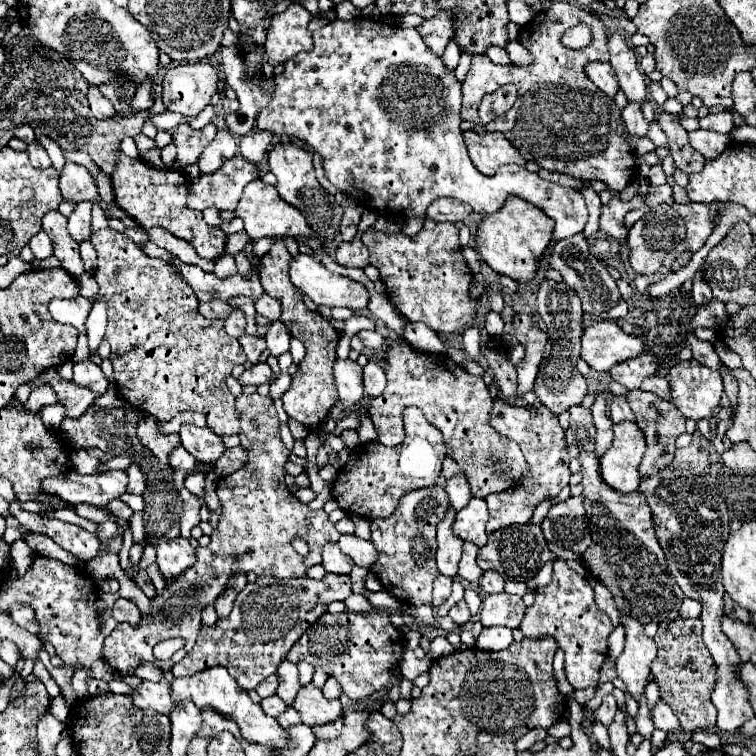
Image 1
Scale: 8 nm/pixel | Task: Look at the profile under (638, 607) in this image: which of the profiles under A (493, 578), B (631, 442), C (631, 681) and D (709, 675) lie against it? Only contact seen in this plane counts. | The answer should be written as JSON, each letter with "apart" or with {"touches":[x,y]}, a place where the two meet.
{"A":"apart","B":{"touches":[607,483]},"C":{"touches":[632,616]},"D":{"touches":[668,619]}}

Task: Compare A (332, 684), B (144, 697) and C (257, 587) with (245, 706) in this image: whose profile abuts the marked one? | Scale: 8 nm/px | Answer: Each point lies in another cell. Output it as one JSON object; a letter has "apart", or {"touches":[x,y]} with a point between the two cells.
{"A":"apart","B":{"touches":[171,694]},"C":{"touches":[211,667]}}

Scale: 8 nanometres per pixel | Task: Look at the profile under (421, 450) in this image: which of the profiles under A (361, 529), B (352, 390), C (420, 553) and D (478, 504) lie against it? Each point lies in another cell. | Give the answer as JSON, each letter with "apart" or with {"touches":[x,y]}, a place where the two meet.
{"A":{"touches":[361,516]},"B":"apart","C":{"touches":[403,495]},"D":"apart"}

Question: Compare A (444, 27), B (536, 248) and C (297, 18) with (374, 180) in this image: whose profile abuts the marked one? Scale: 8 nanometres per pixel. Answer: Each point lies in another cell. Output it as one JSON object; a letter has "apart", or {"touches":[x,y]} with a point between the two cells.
{"A":{"touches":[426,43]},"B":{"touches":[532,206]},"C":{"touches":[302,51]}}

